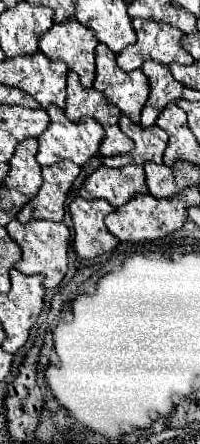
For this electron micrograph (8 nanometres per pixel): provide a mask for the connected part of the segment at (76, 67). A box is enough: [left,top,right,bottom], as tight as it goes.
[39,19,97,87]

